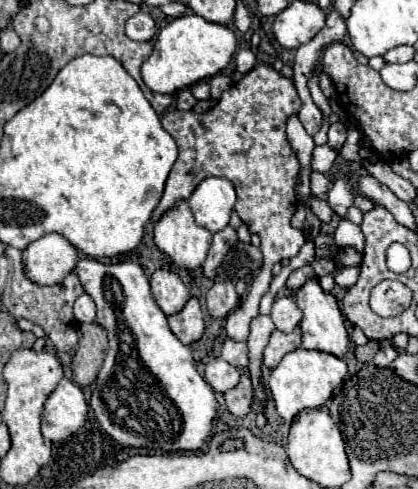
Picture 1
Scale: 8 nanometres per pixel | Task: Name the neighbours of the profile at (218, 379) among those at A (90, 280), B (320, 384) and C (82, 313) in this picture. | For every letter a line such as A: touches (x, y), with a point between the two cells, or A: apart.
A: touches (207, 382)
B: apart
C: apart

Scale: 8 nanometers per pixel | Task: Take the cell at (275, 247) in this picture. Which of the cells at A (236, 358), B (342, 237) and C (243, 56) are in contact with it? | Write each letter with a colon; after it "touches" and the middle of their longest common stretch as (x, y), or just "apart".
A: touches (234, 339)
B: apart
C: touches (250, 69)

